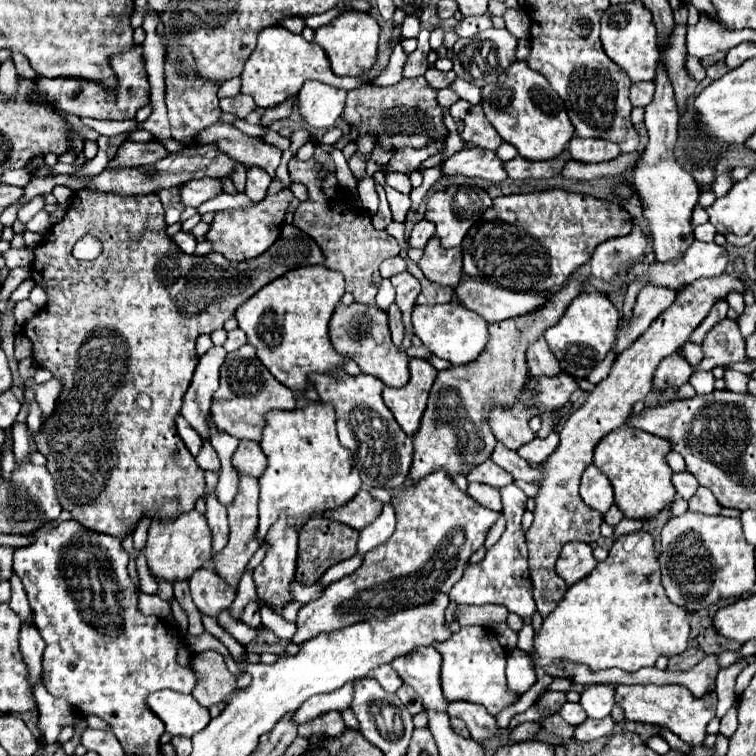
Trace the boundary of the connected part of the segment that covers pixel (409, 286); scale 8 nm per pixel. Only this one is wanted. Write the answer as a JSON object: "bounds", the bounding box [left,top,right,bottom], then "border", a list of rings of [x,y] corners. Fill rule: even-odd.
{"bounds":[391,272,421,352],"border":[[[401,272],[401,274],[395,274],[391,276],[391,284],[397,292],[397,306],[401,308],[403,312],[403,324],[405,328],[405,335],[400,350],[405,352],[410,346],[412,346],[413,340],[413,324],[411,324],[411,310],[413,310],[413,304],[419,296],[419,290],[421,290],[421,284],[419,280],[409,274],[409,272]]]}

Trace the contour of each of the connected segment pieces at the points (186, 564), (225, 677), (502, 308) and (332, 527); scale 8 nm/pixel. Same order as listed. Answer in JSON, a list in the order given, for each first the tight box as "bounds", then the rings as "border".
[{"bounds":[145,510,211,580],"border":[[[197,510],[177,516],[175,520],[163,520],[159,516],[151,518],[149,538],[145,546],[149,570],[163,580],[187,580],[197,568],[205,566],[211,560],[211,528],[207,520]]]},{"bounds":[193,652,237,708],"border":[[[199,652],[193,658],[197,670],[197,686],[193,690],[193,698],[211,708],[217,702],[229,700],[237,690],[237,678],[227,670],[225,660],[219,652]]]},{"bounds":[455,282,547,322],"border":[[[461,282],[455,288],[457,300],[477,312],[487,322],[501,322],[513,316],[527,314],[539,306],[543,306],[547,294],[539,292],[511,292],[507,288],[499,288],[487,282]]]},{"bounds":[295,516,359,586],"border":[[[313,516],[311,520],[307,520],[303,524],[303,528],[299,530],[299,560],[297,560],[295,580],[305,586],[315,584],[329,566],[333,566],[341,560],[347,560],[357,552],[357,536],[359,536],[359,532],[355,532],[353,528],[327,520],[323,516]]]}]

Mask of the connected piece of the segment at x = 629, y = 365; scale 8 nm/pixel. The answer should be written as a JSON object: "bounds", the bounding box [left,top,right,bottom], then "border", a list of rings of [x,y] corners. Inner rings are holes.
{"bounds":[491,274,745,618],"border":[[[721,274],[717,278],[695,280],[695,284],[689,284],[687,288],[679,290],[675,302],[659,318],[651,322],[647,332],[641,334],[631,344],[631,348],[623,350],[617,356],[609,376],[601,380],[595,386],[595,390],[589,394],[587,402],[569,416],[563,430],[559,432],[559,438],[561,438],[559,446],[555,448],[553,454],[547,456],[547,460],[539,468],[531,468],[515,450],[509,450],[497,442],[491,454],[491,460],[501,468],[505,468],[507,472],[511,472],[513,478],[523,478],[525,482],[539,486],[539,492],[535,496],[537,506],[533,512],[535,520],[527,530],[527,546],[529,546],[529,572],[535,586],[535,602],[543,618],[547,618],[547,614],[551,614],[557,608],[557,604],[563,600],[569,588],[565,580],[555,572],[555,562],[559,558],[563,544],[571,540],[593,544],[599,538],[599,524],[603,516],[599,516],[599,512],[595,512],[593,508],[585,506],[579,496],[579,478],[583,470],[593,462],[593,448],[603,436],[607,436],[611,430],[627,422],[633,404],[637,400],[645,400],[645,396],[649,394],[651,378],[659,362],[671,352],[677,352],[679,346],[691,338],[691,332],[709,314],[715,300],[721,296],[727,296],[729,290],[743,292],[745,286],[737,278]]]}

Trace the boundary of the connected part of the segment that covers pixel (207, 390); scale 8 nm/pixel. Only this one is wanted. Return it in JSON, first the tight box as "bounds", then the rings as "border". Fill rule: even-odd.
{"bounds":[181,346,227,438],"border":[[[213,346],[199,358],[191,386],[183,400],[181,414],[203,438],[209,436],[205,418],[209,416],[211,396],[219,388],[219,368],[221,368],[225,356],[227,356],[227,352],[223,346]]]}

